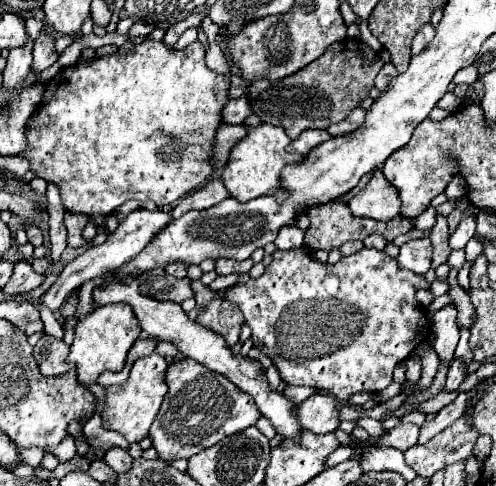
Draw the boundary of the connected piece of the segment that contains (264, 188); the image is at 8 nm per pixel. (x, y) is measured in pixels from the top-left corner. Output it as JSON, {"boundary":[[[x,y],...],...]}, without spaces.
{"boundary":[[[272,124],[250,126],[246,136],[232,148],[228,164],[224,166],[224,172],[222,172],[222,182],[228,188],[230,196],[236,198],[238,202],[248,202],[264,194],[274,194],[278,200],[284,200],[286,192],[280,190],[280,184],[278,184],[280,172],[284,170],[286,164],[302,160],[298,152],[286,150],[288,144],[290,144],[290,138],[280,126],[272,126]]]}

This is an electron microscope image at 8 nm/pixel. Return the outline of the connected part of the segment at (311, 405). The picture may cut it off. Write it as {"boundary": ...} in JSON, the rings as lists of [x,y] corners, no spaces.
{"boundary":[[[316,394],[302,402],[296,408],[296,416],[302,428],[314,434],[328,434],[336,432],[340,426],[340,408],[342,402],[330,394]]]}

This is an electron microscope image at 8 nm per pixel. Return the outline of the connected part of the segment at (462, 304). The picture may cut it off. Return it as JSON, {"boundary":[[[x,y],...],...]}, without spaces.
{"boundary":[[[451,268],[448,275],[448,282],[450,282],[450,296],[454,294],[454,302],[456,302],[456,310],[458,310],[456,324],[458,324],[458,328],[470,330],[472,324],[474,324],[474,306],[472,306],[470,298],[462,292],[462,288],[458,288],[457,276],[458,271]]]}

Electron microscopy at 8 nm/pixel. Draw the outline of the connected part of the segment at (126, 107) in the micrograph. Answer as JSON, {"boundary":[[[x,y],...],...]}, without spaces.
{"boundary":[[[148,40],[144,44],[134,46],[128,52],[116,52],[110,56],[100,56],[92,62],[78,62],[76,66],[68,66],[62,68],[48,84],[42,96],[40,106],[34,110],[34,114],[30,116],[28,124],[26,124],[26,150],[20,152],[22,158],[26,158],[30,162],[30,170],[38,176],[44,178],[50,184],[56,184],[60,188],[60,198],[62,198],[62,206],[66,212],[72,214],[86,214],[86,216],[94,216],[94,214],[102,214],[102,216],[110,216],[120,204],[124,204],[126,200],[140,200],[140,202],[154,202],[156,206],[166,206],[166,204],[174,204],[176,200],[184,198],[186,194],[190,194],[192,190],[200,188],[204,184],[204,180],[210,178],[212,164],[210,164],[210,156],[212,156],[212,144],[214,144],[214,134],[218,130],[218,126],[222,124],[222,108],[228,102],[228,86],[230,86],[230,76],[226,74],[218,74],[208,70],[206,66],[206,48],[200,42],[192,42],[188,44],[184,50],[172,52],[166,48],[164,42],[158,40]]]}

